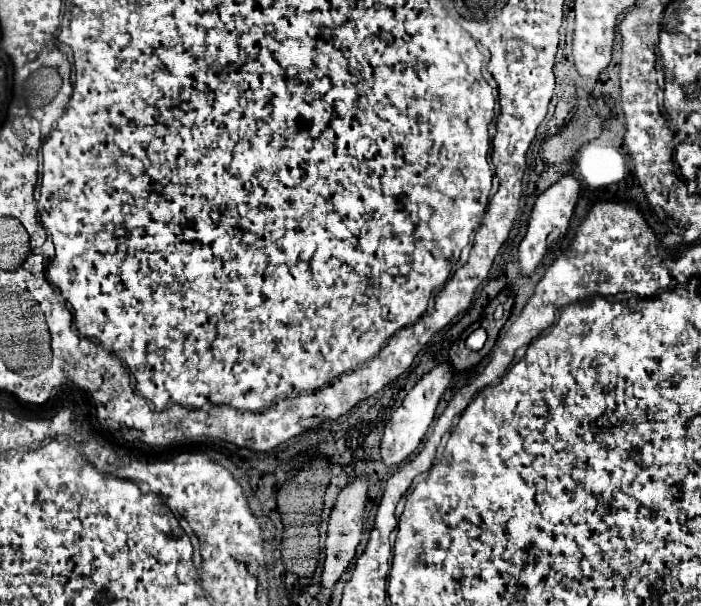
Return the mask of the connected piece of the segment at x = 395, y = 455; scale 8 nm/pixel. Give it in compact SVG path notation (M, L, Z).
M443 363L443 365L437 365L435 369L431 369L427 375L423 375L423 379L407 393L407 397L401 403L401 407L393 413L391 421L386 424L384 429L380 452L381 459L383 459L385 465L389 465L389 467L391 465L401 465L403 461L407 461L417 451L425 431L429 429L429 425L431 425L433 417L435 417L437 403L439 403L443 391L447 389L447 385L451 383L451 379L453 379L451 365Z

